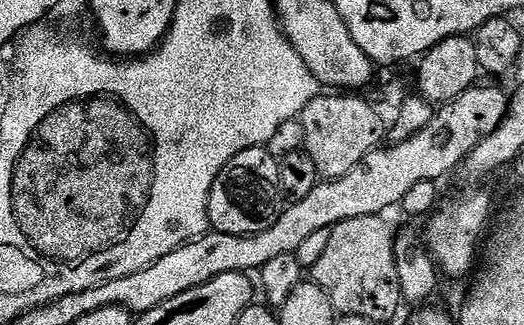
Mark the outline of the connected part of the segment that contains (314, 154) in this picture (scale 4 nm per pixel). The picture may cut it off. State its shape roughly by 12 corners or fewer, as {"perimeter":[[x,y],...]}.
{"perimeter":[[321,93],[302,116],[325,180],[381,146],[380,113],[356,93]]}

